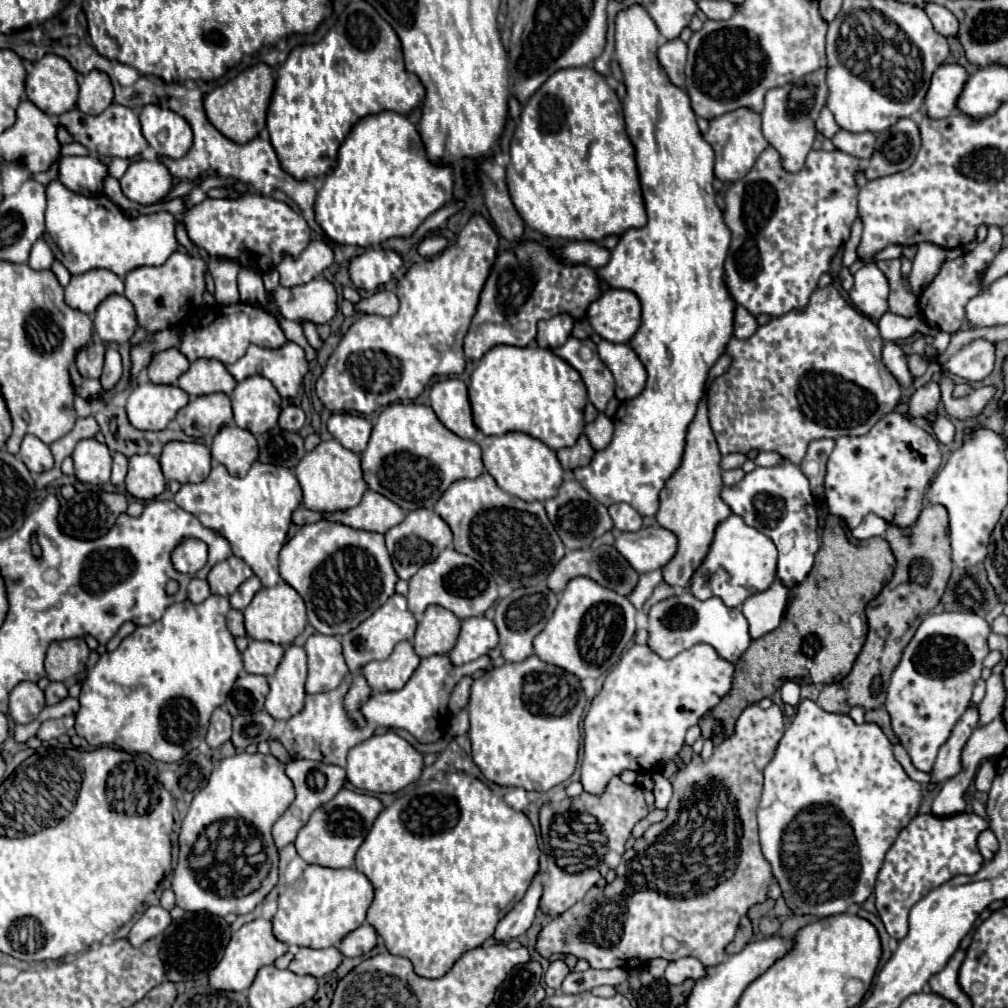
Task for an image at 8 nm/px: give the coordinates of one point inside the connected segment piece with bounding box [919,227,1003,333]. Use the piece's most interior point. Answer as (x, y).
(944, 299)

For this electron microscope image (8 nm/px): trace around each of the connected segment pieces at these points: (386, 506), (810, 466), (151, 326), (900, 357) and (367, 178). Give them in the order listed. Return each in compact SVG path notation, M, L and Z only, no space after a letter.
M367 489L363 499L359 501L359 505L345 509L345 511L325 513L323 517L329 521L337 521L337 523L355 527L355 529L385 533L393 525L399 525L405 519L405 511L391 499L383 497L381 493Z
M817 439L809 445L807 455L801 461L801 471L811 483L811 493L817 501L823 501L823 477L825 477L825 463L829 453L833 451L833 439Z
M175 251L161 267L137 267L127 273L124 295L133 303L137 323L149 333L181 325L193 309L201 305L205 293L207 261Z
M885 343L883 347L883 363L897 379L901 389L907 389L913 383L913 375L907 369L907 355L895 343Z
M377 113L357 121L337 151L337 165L327 173L315 197L315 221L329 239L341 245L379 245L391 237L411 237L415 229L453 197L449 165L429 161L417 127L399 113Z

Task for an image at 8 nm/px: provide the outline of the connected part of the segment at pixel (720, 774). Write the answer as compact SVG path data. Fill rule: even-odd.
M749 705L741 711L733 735L715 745L713 755L707 761L699 753L693 753L691 761L671 777L673 797L667 805L667 817L661 823L651 825L645 835L637 839L635 847L623 855L615 869L617 877L613 883L589 889L577 905L549 921L539 931L535 943L537 953L545 959L553 953L573 953L577 959L587 959L593 969L641 969L655 957L675 961L689 955L697 957L707 967L719 965L725 959L725 947L731 943L739 919L749 907L767 899L767 887L773 881L771 865L761 853L755 811L761 799L763 769L773 759L783 733L785 721L779 705L771 705L769 709ZM663 893L693 895L675 899ZM667 935L675 937L679 943L675 953L665 953L661 945Z

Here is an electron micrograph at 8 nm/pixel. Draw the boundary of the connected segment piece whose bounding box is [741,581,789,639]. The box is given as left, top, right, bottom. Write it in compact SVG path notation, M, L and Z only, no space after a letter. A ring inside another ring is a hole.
M775 581L767 591L755 593L743 603L743 615L749 621L749 633L753 639L773 631L783 617L783 611L787 607L787 595L789 589Z

